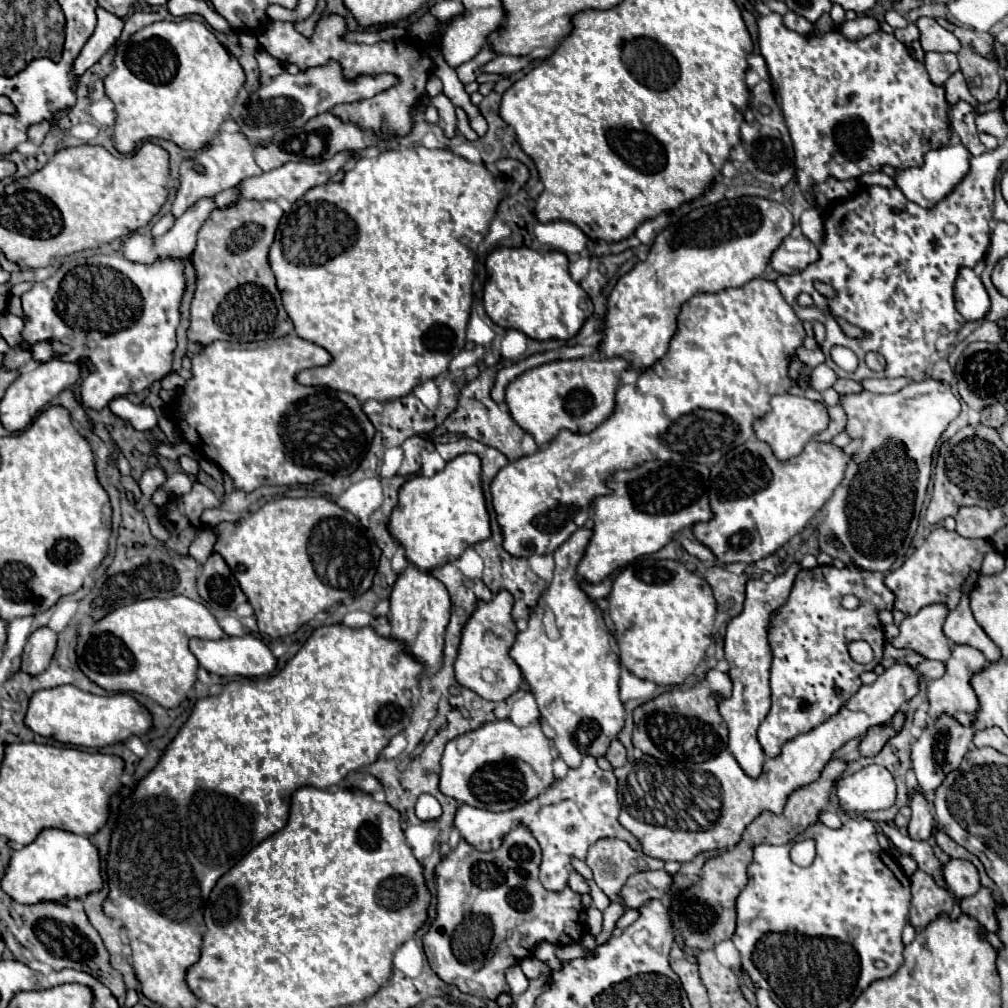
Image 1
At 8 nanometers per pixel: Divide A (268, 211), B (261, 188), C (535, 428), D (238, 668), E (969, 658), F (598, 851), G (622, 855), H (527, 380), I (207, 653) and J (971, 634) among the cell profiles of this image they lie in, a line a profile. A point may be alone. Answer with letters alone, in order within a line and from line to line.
A
B
C H
D I
E
F G
J

